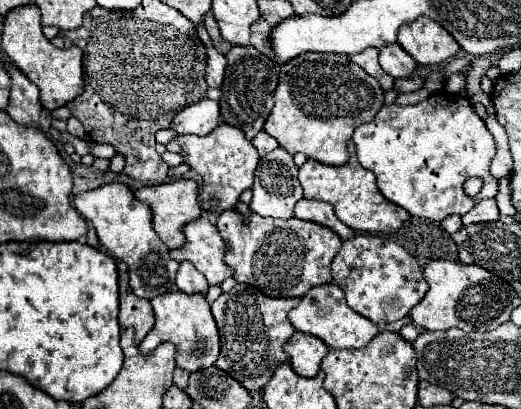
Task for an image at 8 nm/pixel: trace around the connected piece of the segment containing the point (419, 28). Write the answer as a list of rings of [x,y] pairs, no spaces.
[[[418,18],[412,24],[402,26],[398,32],[398,44],[424,66],[442,64],[456,56],[458,42],[434,20]]]

